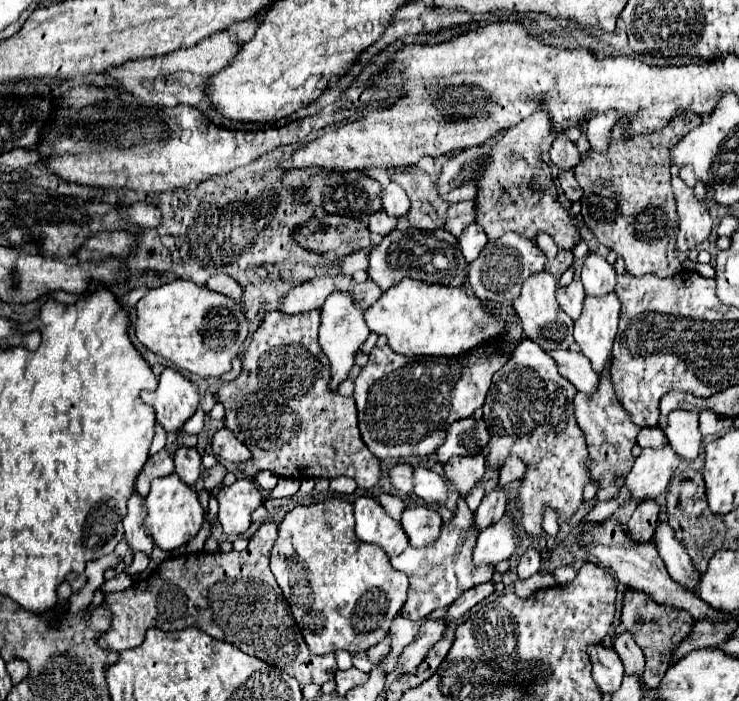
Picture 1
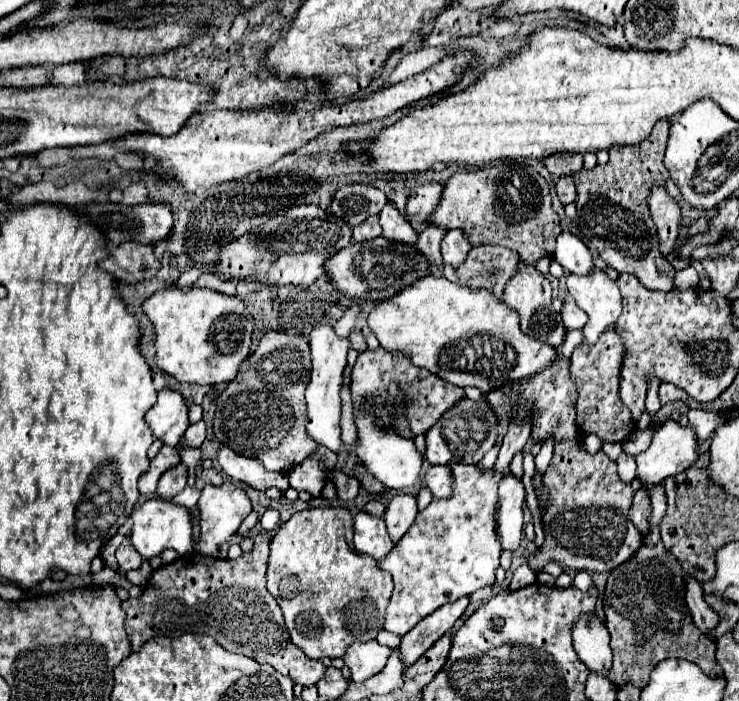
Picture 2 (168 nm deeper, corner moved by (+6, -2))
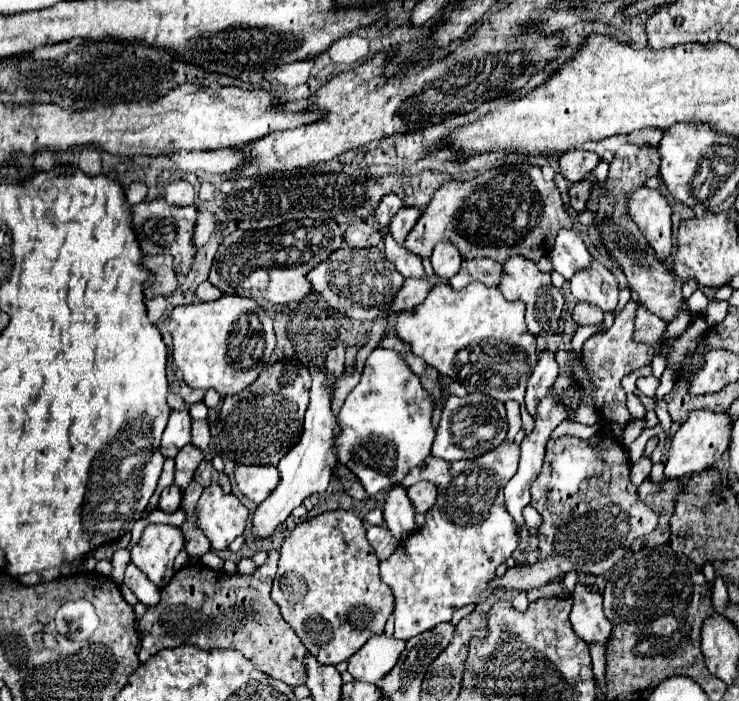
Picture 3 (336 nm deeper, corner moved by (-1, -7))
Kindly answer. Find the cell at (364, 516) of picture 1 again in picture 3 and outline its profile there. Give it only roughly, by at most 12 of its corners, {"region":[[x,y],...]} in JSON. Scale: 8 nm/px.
{"region":[[370,526],[368,542],[378,560],[398,546],[386,526]]}

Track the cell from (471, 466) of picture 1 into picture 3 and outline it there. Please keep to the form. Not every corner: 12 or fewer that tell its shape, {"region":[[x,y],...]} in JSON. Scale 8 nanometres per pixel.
{"region":[[418,482],[408,496],[418,514],[436,502],[436,486]]}

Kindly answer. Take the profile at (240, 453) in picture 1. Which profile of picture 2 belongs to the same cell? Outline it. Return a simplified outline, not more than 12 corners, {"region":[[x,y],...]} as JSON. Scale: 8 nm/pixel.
{"region":[[221,447],[217,453],[225,475],[255,489],[287,489],[287,477],[269,473],[257,459]]}

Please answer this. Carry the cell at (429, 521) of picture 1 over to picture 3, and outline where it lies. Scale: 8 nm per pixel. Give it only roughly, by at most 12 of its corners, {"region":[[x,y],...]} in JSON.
{"region":[[404,486],[386,492],[384,520],[396,540],[416,532]]}

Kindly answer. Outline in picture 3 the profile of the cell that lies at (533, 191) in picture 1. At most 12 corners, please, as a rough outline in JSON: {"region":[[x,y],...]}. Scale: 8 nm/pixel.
{"region":[[530,164],[442,184],[406,250],[538,262],[572,228]]}

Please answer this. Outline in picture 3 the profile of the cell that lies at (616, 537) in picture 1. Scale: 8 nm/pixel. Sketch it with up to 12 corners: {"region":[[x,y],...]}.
{"region":[[610,434],[550,440],[538,562],[492,594],[604,574],[656,528]]}

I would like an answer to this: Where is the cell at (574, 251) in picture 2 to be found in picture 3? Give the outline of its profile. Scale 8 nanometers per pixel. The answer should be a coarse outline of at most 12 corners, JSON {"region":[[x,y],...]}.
{"region":[[574,230],[558,232],[550,258],[570,280],[592,262]]}

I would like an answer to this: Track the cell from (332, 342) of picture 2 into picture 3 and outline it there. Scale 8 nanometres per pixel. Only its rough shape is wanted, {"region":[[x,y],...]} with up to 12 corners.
{"region":[[324,366],[310,368],[304,432],[280,460],[280,484],[252,516],[264,540],[304,498],[322,494],[336,464],[338,418]]}

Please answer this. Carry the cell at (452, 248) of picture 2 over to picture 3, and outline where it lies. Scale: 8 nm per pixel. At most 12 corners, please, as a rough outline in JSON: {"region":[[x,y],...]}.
{"region":[[440,242],[430,262],[436,276],[450,280],[462,264],[456,246]]}

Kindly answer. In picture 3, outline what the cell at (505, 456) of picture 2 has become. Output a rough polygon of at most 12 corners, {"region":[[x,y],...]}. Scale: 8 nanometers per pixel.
{"region":[[554,352],[538,356],[530,376],[524,406],[532,416],[556,376]]}

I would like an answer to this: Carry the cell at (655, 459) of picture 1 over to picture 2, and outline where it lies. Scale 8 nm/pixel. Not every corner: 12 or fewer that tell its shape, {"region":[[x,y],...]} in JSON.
{"region":[[667,419],[635,455],[637,479],[661,485],[699,455],[691,427]]}

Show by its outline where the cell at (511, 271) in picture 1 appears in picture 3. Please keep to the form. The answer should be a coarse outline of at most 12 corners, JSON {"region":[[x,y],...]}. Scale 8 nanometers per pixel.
{"region":[[490,258],[464,260],[450,280],[454,290],[470,282],[498,286],[502,264]]}

